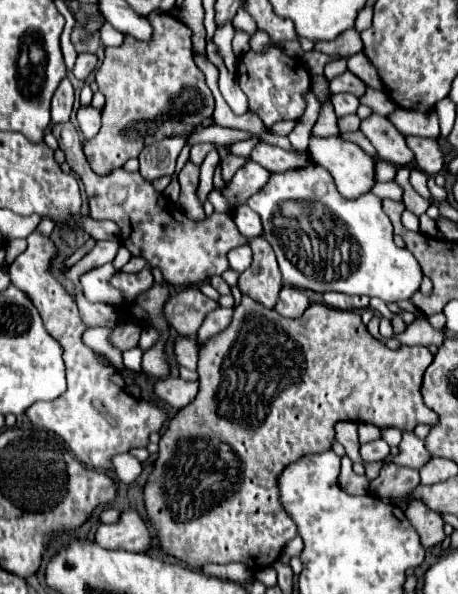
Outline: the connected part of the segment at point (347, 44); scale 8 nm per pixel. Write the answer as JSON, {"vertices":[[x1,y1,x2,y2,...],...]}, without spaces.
{"vertices":[[350,28,350,30,342,32,336,40,318,40,318,42,314,42,314,50,324,52,324,54,340,54,340,56,348,58,354,52,362,50,362,40,360,40,360,34,354,28]]}

